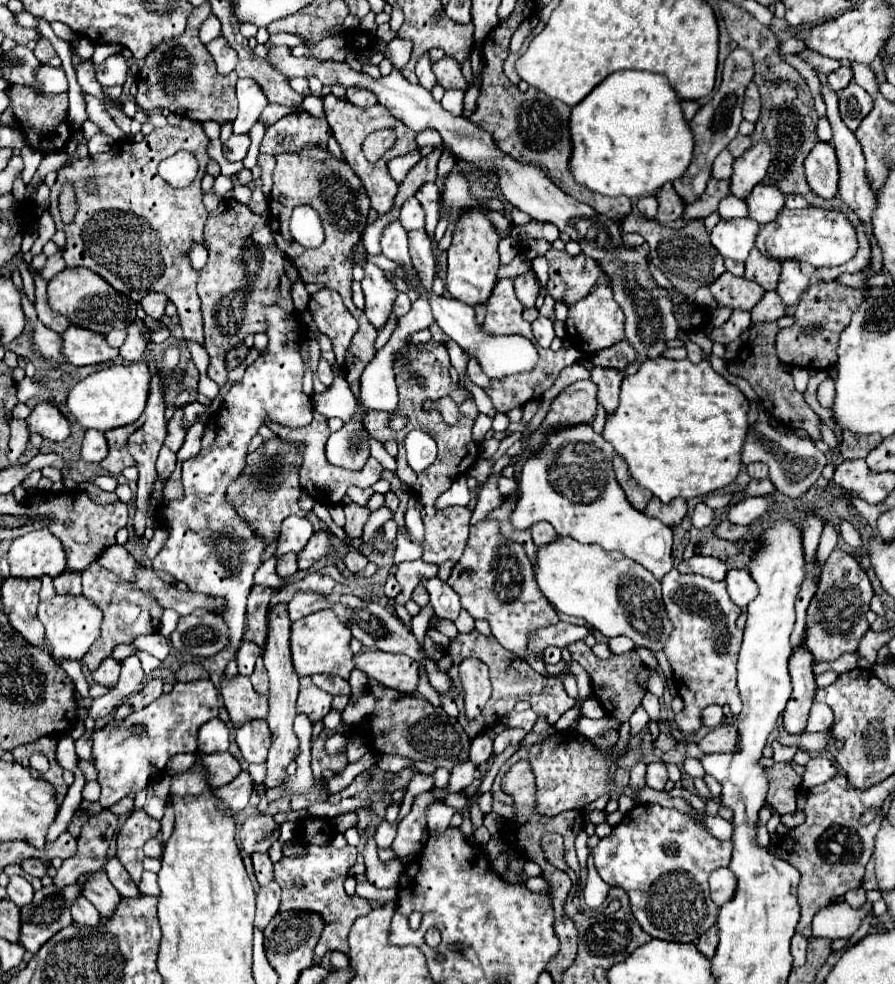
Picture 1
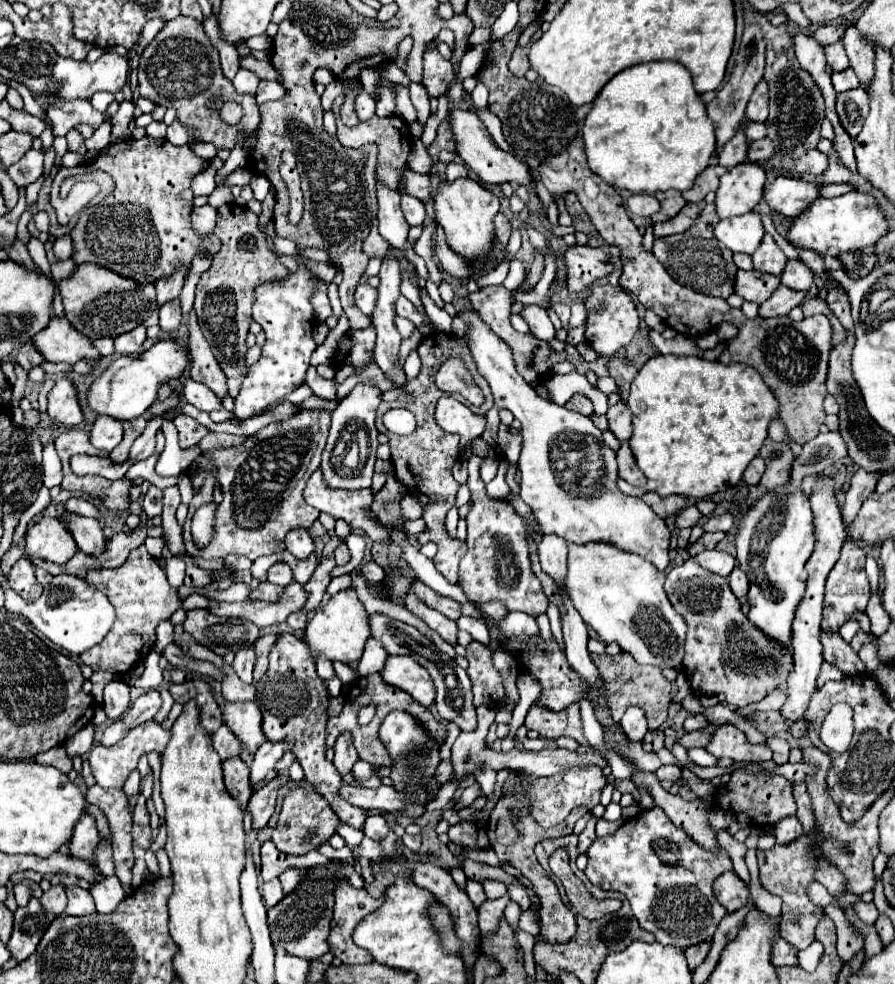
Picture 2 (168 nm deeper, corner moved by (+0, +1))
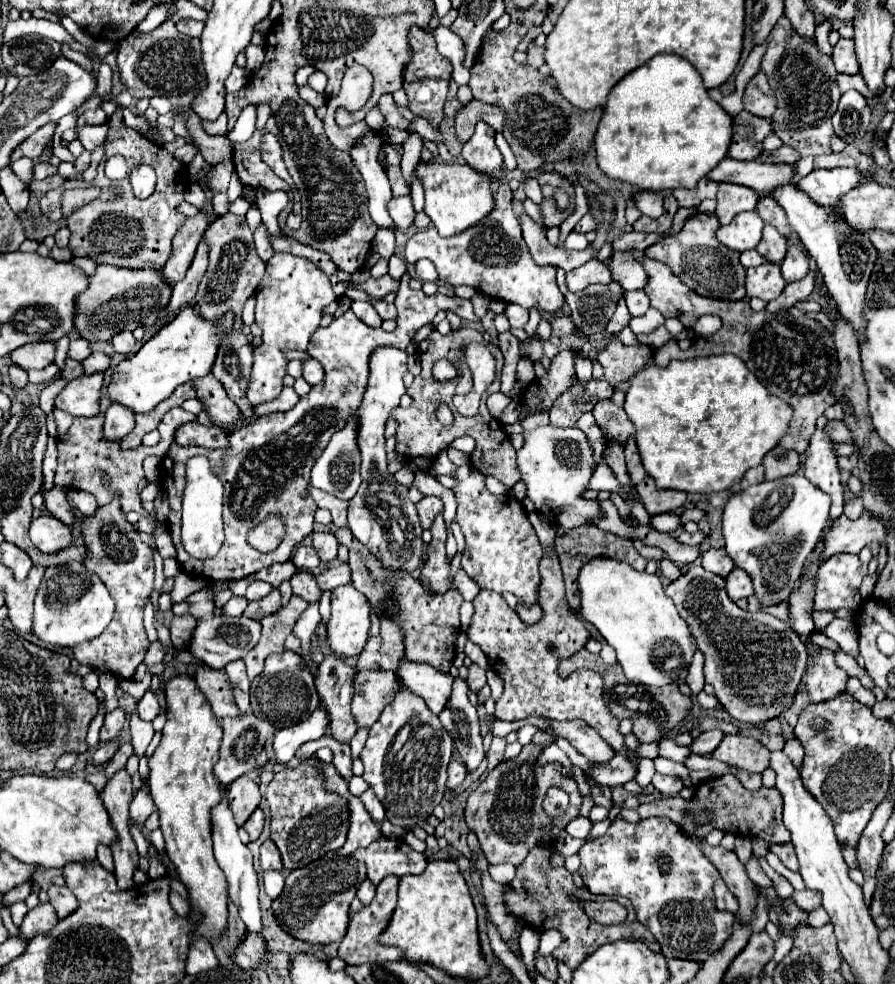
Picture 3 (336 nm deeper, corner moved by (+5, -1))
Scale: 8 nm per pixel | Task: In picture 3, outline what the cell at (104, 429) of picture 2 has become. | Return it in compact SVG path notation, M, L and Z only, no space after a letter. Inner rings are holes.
M112 404L104 418L104 438L108 440L120 440L134 428L134 414L120 404Z

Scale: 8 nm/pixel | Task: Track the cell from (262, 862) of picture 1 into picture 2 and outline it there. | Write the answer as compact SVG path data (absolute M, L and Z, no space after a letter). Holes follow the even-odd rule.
M267 840L261 846L261 876L263 880L277 878L281 872L287 868L301 868L301 866L315 866L315 864L325 864L327 858L321 856L318 850L311 850L307 856L289 856L277 850L277 846Z

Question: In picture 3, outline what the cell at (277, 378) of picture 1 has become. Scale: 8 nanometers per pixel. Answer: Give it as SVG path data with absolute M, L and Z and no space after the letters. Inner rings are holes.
M276 252L268 264L266 274L260 280L256 292L256 324L262 328L262 344L254 348L254 366L246 388L246 398L252 406L270 402L280 396L286 376L286 350L306 350L312 334L320 324L320 312L326 304L336 300L328 276L308 258L288 252Z

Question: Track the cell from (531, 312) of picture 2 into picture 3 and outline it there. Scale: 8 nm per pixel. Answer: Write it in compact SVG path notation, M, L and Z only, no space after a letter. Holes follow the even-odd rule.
M508 304L504 314L510 320L512 328L524 328L526 322L528 322L528 310L522 308L522 306L516 306L516 304Z

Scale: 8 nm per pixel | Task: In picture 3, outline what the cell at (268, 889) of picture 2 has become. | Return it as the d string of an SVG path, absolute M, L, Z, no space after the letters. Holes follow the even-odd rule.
M276 870L264 872L264 890L272 900L280 896L282 888L284 888L284 874L282 872L276 872Z

